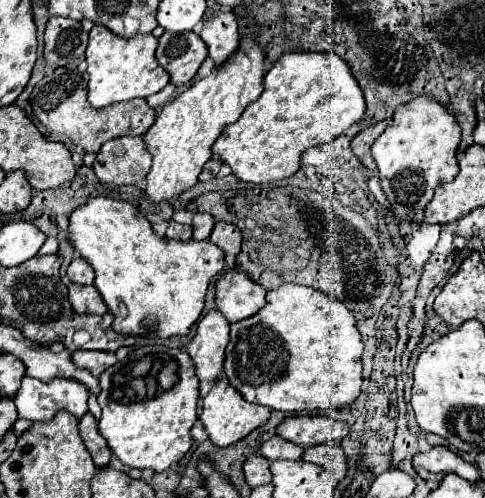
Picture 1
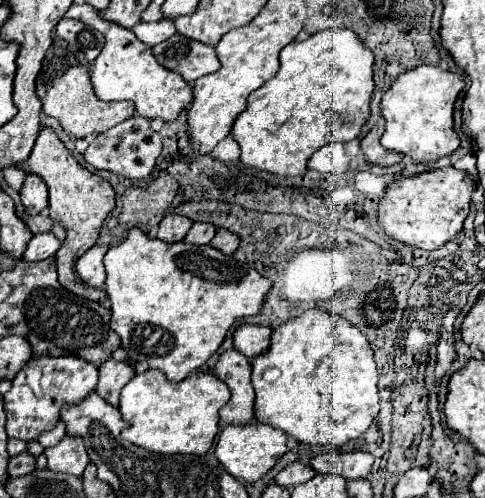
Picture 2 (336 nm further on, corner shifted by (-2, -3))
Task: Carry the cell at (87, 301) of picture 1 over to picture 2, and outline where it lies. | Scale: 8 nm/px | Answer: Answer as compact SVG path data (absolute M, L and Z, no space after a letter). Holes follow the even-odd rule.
M44 126L38 134L38 140L34 144L34 150L30 152L28 160L16 164L16 168L20 168L26 174L36 174L40 176L46 186L48 186L48 208L50 208L50 218L60 224L66 230L66 240L62 242L62 248L56 252L56 266L58 266L58 280L64 288L68 288L70 292L86 298L86 300L94 300L94 302L104 302L106 290L102 288L88 288L76 274L74 266L76 260L96 244L98 240L98 228L102 226L104 218L112 212L114 208L114 190L108 184L106 178L92 174L90 170L86 170L84 166L80 166L72 152L66 150L66 146L62 144L62 140L56 136L56 132L48 126Z

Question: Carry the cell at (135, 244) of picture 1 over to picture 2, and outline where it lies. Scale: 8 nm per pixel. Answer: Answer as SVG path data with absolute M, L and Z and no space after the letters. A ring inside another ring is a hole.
M136 226L130 228L130 230L126 230L124 238L108 248L108 252L104 256L104 264L106 264L106 274L108 274L108 278L106 278L106 292L108 292L108 298L112 302L112 306L110 306L110 310L112 310L110 328L120 336L122 348L128 352L128 358L130 360L134 360L134 362L148 362L150 368L160 368L170 380L184 380L192 370L200 368L210 358L210 354L214 354L218 350L218 346L222 344L228 328L238 318L254 316L260 310L260 304L262 304L264 296L270 290L270 280L266 280L264 276L260 276L252 266L240 264L232 256L224 256L220 250L216 250L212 246L196 246L196 244L186 244L186 242L172 242L172 244L168 244L168 242L158 240L158 238L148 238L148 234L142 232Z

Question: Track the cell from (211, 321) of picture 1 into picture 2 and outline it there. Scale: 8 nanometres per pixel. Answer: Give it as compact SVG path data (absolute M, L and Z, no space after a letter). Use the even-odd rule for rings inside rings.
M234 348L220 354L216 376L230 388L230 400L220 408L220 420L226 424L246 424L254 420L254 388L250 384L250 364L242 352Z

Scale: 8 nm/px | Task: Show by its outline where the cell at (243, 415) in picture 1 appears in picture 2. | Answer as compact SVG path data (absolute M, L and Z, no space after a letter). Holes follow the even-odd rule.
M252 420L252 424L228 424L220 432L218 444L216 444L216 458L220 464L234 476L242 478L244 482L256 482L262 478L284 454L286 454L286 436L278 428L272 428L268 424L260 424Z

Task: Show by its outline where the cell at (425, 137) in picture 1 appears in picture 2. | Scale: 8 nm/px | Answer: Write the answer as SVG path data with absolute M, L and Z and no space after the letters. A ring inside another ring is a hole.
M418 66L398 76L390 90L382 98L382 116L386 118L386 130L380 144L388 150L410 156L418 164L430 164L444 156L450 156L460 146L460 138L454 132L452 110L454 102L464 88L464 80L434 66Z

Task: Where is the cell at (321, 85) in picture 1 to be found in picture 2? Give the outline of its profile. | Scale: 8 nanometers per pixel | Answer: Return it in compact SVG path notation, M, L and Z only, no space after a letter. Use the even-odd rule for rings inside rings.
M322 30L304 42L292 42L280 52L280 70L264 86L248 96L246 110L232 124L232 136L242 150L242 164L278 176L300 176L306 172L310 156L332 142L350 142L370 116L374 92L374 54L350 30Z

